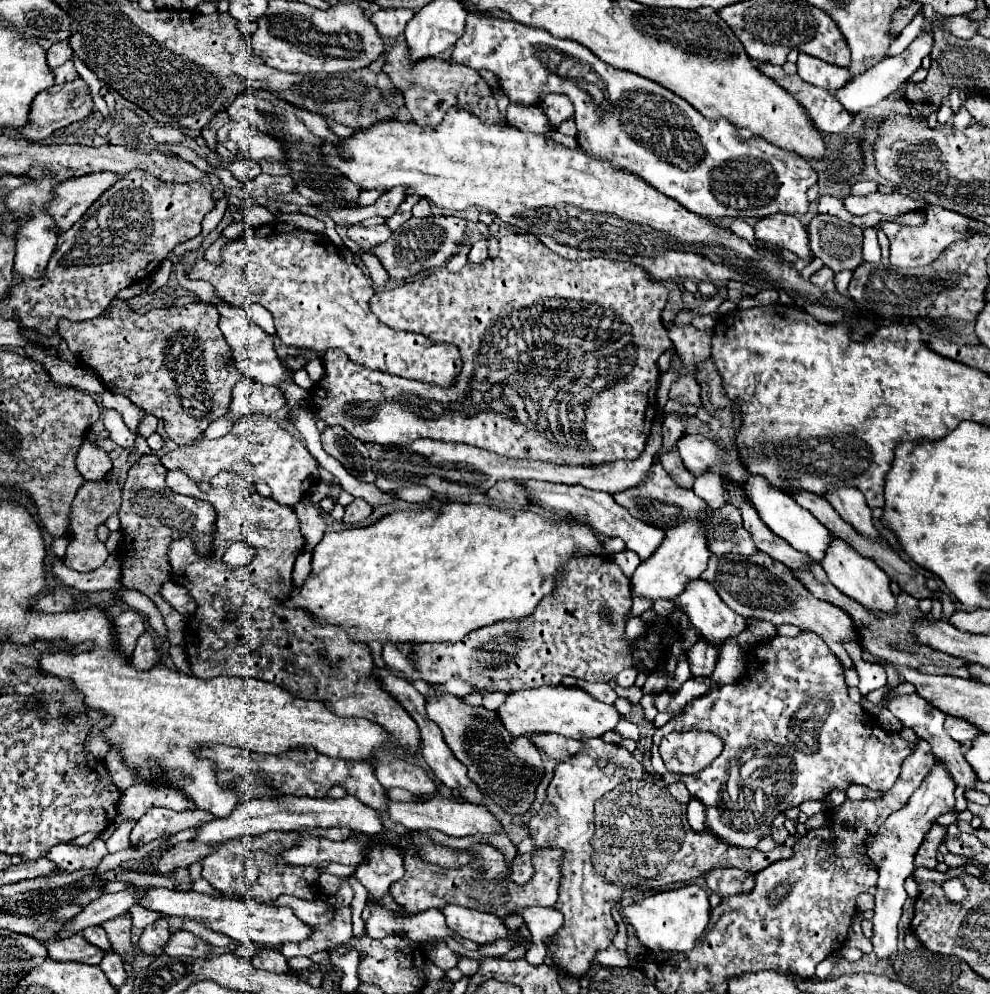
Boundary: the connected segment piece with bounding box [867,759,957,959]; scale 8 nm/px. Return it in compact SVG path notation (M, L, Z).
M937 759L933 763L929 775L925 777L925 781L921 783L921 787L909 797L907 805L901 807L897 813L891 813L885 819L885 823L879 827L879 833L867 839L867 855L879 869L879 881L877 881L879 893L875 893L875 909L873 909L875 915L871 919L873 921L871 943L873 943L879 959L889 959L891 955L897 953L897 923L901 919L901 907L907 899L903 883L915 869L915 865L913 865L915 853L921 847L925 833L931 829L931 825L935 823L937 817L953 811L955 787L957 785L953 783L953 777L947 771L945 763L941 759Z

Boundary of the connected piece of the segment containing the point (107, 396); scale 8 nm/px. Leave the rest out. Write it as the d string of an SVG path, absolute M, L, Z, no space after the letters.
M105 391L101 395L101 405L117 409L131 431L137 431L137 425L141 423L143 415L145 415L145 411L139 409L137 405L133 405L125 395L117 395L117 393L111 393L111 391Z

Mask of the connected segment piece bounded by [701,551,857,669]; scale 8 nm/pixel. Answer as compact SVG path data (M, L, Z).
M755 553L751 557L743 555L723 555L723 557L709 557L707 571L701 575L701 579L707 579L713 583L721 599L739 615L743 617L755 617L769 621L773 625L791 623L805 631L813 631L825 639L825 643L835 651L835 655L841 659L845 669L853 669L855 663L845 651L843 643L855 643L857 633L853 629L853 619L843 609L837 609L835 605L829 605L817 597L813 597L797 577L793 577L793 571L779 561L773 561L765 553Z

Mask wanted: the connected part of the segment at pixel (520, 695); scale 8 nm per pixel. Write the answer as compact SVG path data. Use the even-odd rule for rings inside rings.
M539 687L539 689L523 689L509 693L507 701L497 709L503 725L511 731L511 735L531 735L531 733L559 733L573 739L591 739L601 737L603 733L615 729L621 721L621 713L615 705L601 703L591 697L587 691L579 687Z

